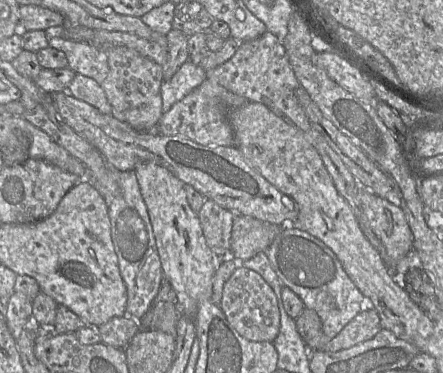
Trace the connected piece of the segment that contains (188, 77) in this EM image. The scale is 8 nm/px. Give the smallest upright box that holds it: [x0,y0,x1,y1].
[161,60,206,113]

